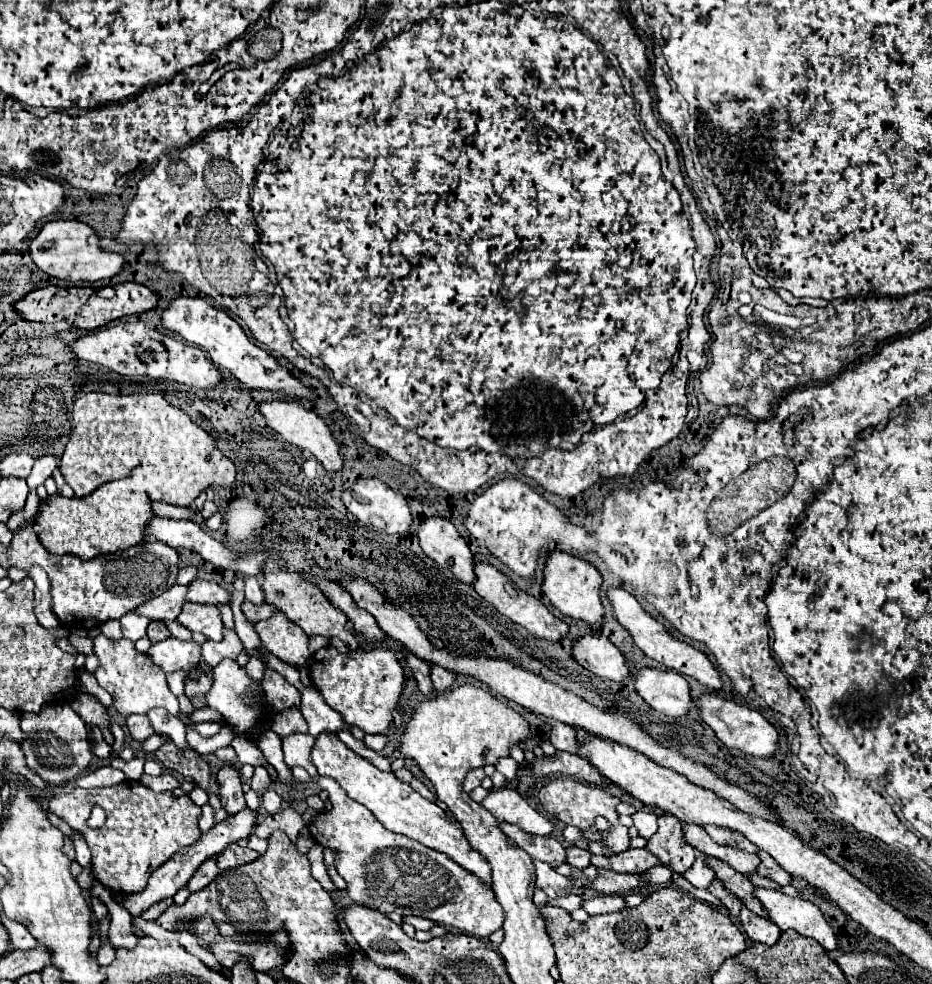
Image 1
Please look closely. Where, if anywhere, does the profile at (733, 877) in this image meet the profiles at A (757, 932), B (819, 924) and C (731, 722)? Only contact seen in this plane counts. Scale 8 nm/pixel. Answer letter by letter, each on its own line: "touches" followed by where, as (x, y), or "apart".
A: touches (755, 913)
B: touches (760, 902)
C: apart

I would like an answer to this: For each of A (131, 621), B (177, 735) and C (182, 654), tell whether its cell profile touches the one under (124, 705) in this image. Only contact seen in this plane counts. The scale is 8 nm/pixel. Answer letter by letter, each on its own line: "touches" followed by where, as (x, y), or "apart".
A: touches (128, 639)
B: touches (163, 708)
C: touches (155, 664)

